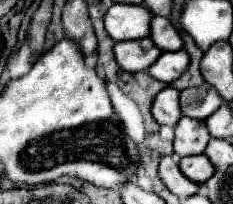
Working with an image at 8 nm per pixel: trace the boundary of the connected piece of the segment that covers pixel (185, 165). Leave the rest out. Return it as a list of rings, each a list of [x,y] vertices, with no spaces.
[[[193,155],[193,157],[183,157],[179,161],[179,169],[181,173],[191,179],[193,183],[205,183],[213,173],[215,167],[211,165],[211,161],[205,155]]]

